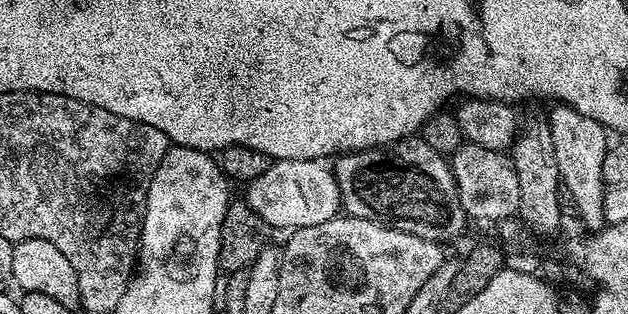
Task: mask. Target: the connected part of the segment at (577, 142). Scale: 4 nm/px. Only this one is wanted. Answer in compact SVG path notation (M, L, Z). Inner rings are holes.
M559 103L551 108L548 122L552 133L552 145L558 154L562 187L570 190L570 195L574 198L574 207L578 210L583 225L590 227L586 229L601 228L606 223L604 195L608 185L602 179L602 170L608 150L608 132L599 123L592 121L592 117L584 117L584 113L576 113L576 109L568 105Z

